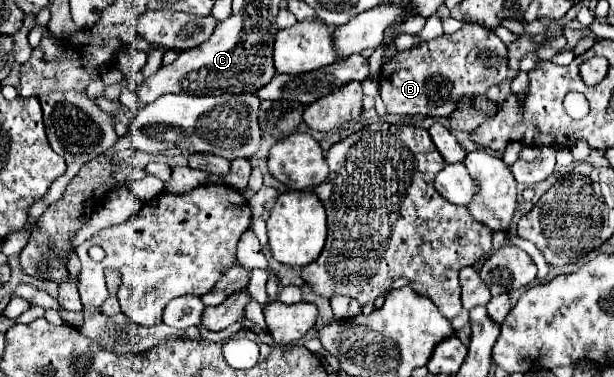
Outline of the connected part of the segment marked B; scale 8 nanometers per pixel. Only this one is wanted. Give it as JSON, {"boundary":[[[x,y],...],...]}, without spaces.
{"boundary":[[[464,24],[454,34],[444,34],[430,42],[420,42],[410,50],[398,52],[382,64],[380,72],[380,96],[388,114],[424,114],[424,116],[450,116],[462,96],[484,94],[490,86],[500,84],[508,74],[508,58],[504,42],[490,30],[478,24]]]}

